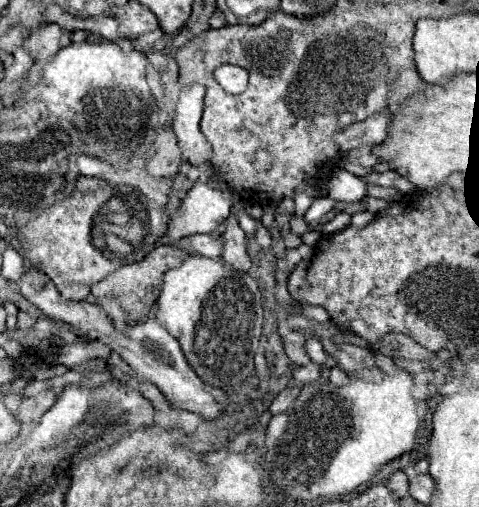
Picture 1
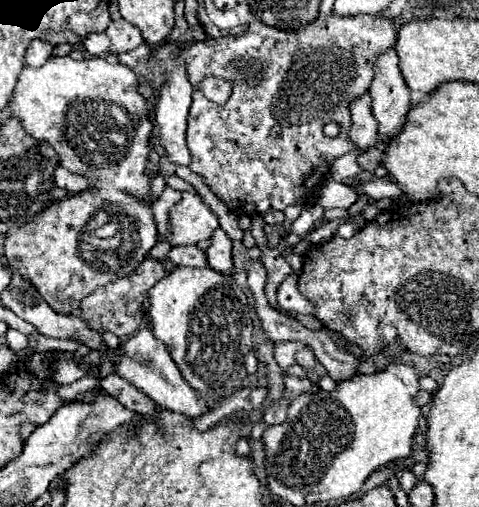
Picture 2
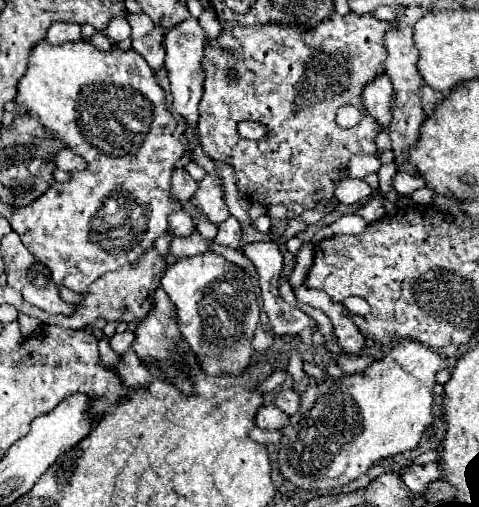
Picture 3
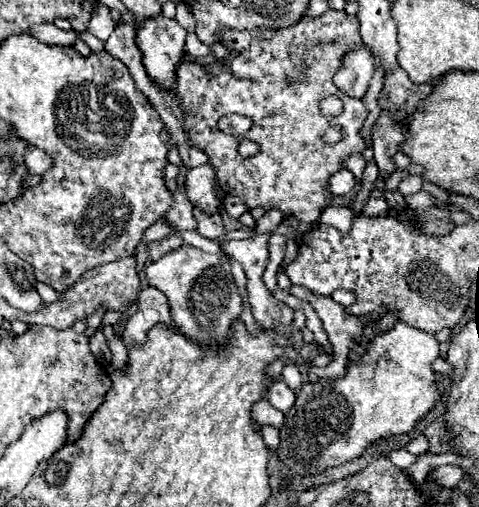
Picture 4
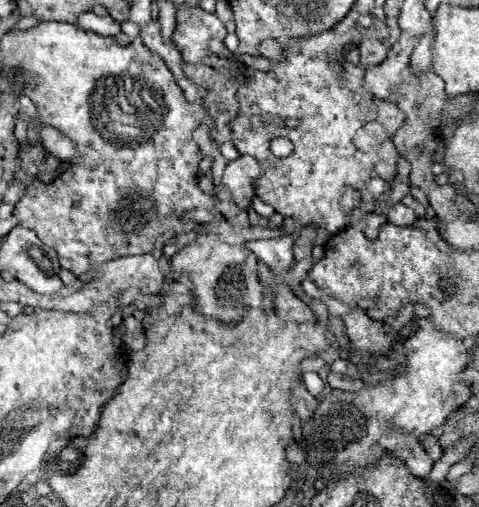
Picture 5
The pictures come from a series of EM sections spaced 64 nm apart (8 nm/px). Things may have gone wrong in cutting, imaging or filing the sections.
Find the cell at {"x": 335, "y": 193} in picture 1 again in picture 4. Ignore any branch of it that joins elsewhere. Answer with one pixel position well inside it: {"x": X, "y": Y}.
{"x": 341, "y": 182}

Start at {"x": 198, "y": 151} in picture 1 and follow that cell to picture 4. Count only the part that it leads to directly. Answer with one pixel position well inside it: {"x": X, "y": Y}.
{"x": 161, "y": 40}

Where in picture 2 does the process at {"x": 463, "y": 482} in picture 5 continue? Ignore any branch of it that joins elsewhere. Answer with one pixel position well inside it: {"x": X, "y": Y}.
{"x": 422, "y": 496}

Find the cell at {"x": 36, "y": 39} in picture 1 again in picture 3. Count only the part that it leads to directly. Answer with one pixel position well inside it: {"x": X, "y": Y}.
{"x": 59, "y": 33}

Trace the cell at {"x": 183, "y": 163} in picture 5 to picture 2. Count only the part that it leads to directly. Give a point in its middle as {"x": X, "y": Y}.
{"x": 91, "y": 113}

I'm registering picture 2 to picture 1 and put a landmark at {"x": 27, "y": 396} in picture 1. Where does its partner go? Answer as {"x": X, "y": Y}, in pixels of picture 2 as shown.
{"x": 20, "y": 413}

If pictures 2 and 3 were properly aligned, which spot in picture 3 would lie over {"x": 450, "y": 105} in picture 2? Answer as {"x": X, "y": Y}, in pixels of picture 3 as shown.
{"x": 465, "y": 100}

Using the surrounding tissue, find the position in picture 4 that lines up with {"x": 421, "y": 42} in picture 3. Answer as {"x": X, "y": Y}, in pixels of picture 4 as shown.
{"x": 398, "y": 32}

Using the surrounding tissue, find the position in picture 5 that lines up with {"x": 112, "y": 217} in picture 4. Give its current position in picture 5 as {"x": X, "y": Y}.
{"x": 140, "y": 209}

